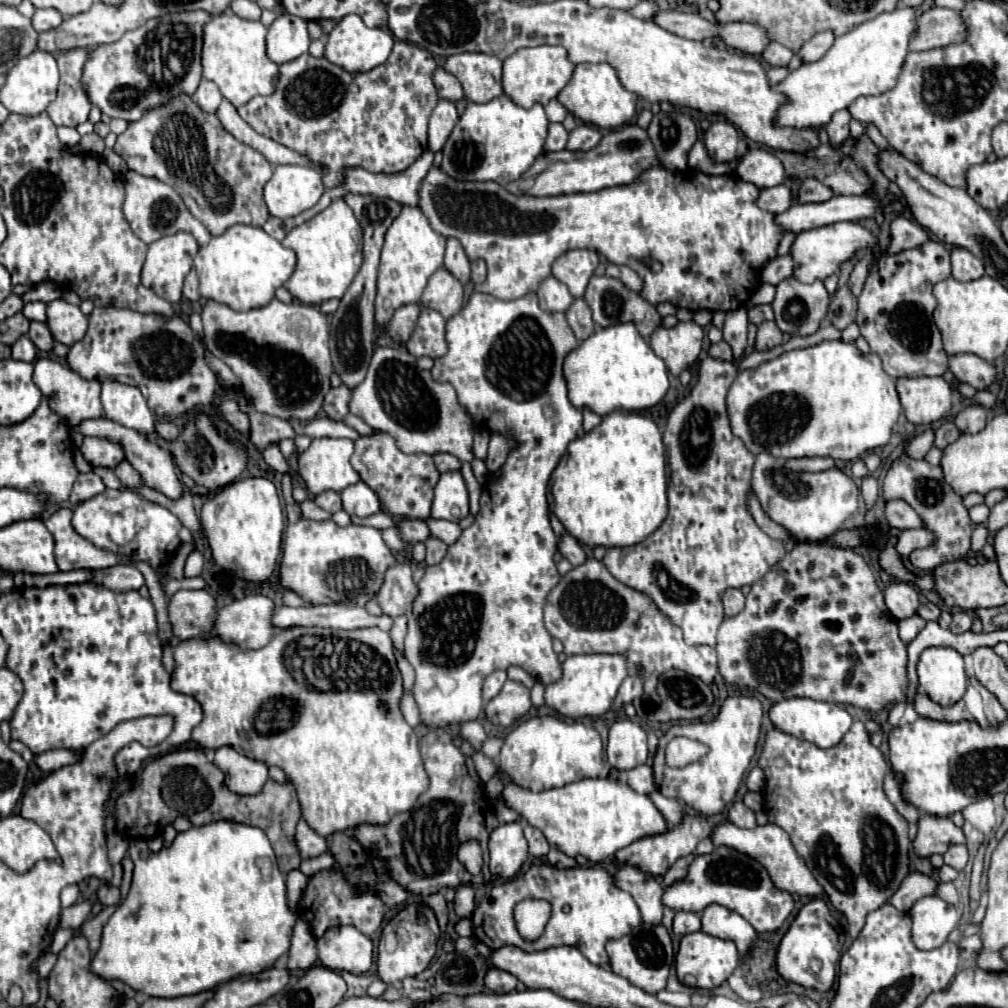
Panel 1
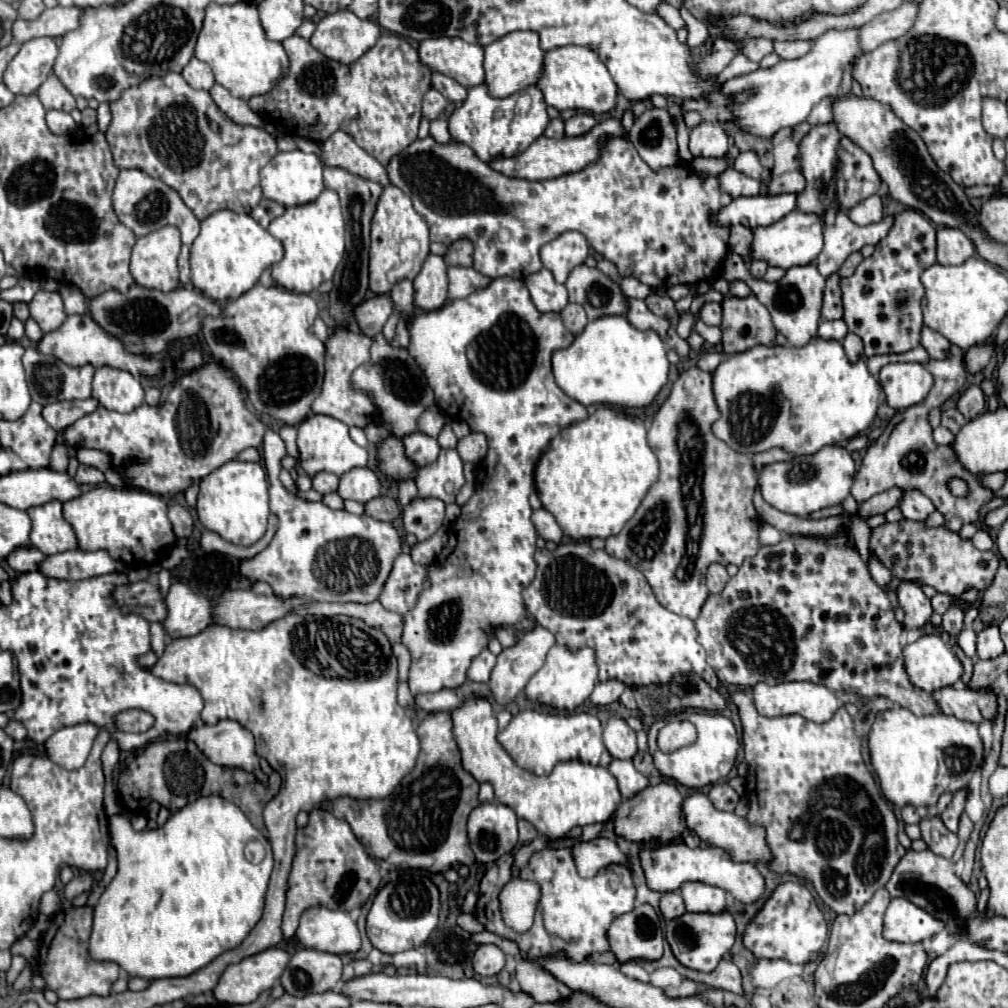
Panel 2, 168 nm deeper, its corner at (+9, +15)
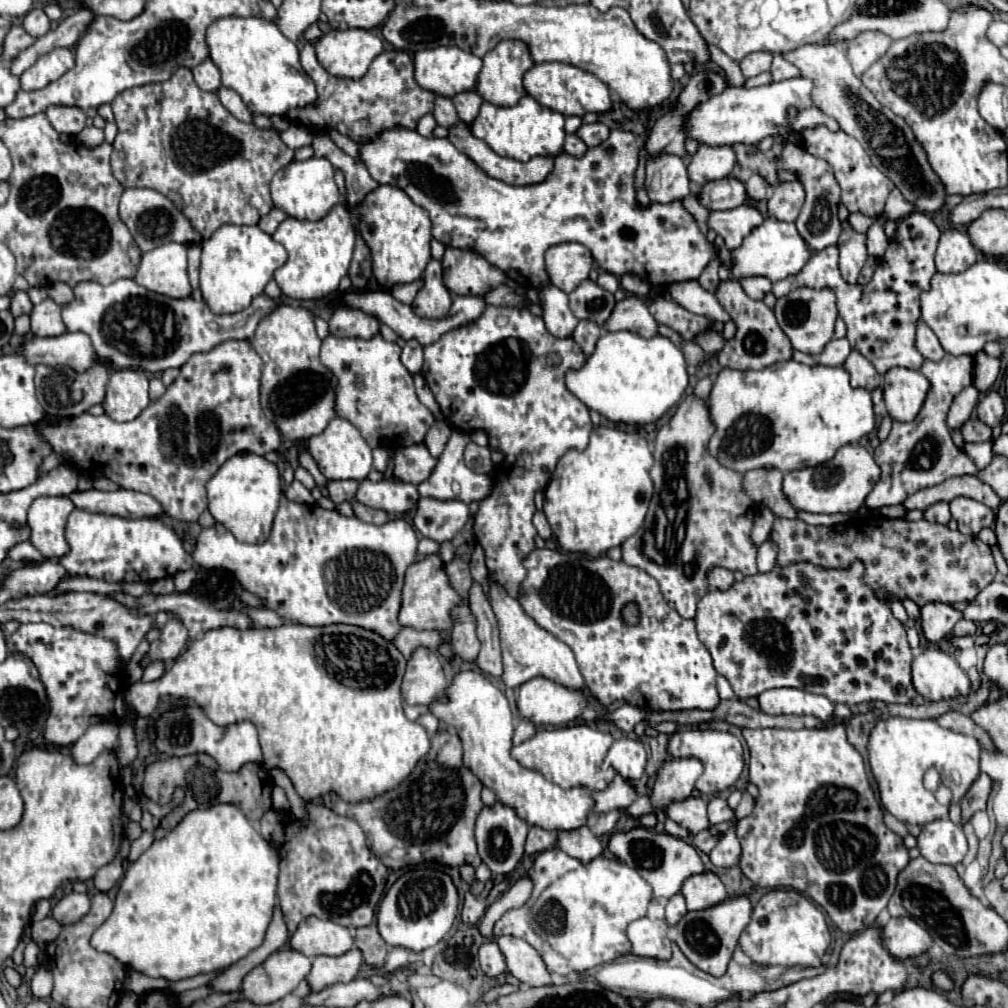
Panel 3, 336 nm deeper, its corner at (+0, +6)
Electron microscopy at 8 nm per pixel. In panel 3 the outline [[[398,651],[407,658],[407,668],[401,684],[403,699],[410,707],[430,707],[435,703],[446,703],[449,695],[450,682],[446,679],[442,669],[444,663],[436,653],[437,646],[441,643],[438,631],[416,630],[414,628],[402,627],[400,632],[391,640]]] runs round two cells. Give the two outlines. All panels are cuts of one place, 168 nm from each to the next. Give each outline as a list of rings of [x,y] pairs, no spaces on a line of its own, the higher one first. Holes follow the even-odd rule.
[[[402,627],[394,640],[391,641],[405,658],[410,659],[412,654],[421,647],[436,651],[437,646],[441,643],[441,637],[438,631]]]
[[[421,647],[418,648],[414,654],[407,659],[407,668],[405,669],[405,675],[401,684],[401,691],[403,699],[408,703],[410,707],[430,707],[435,703],[446,703],[449,695],[450,682],[446,679],[442,669],[442,658],[431,650],[431,648]]]

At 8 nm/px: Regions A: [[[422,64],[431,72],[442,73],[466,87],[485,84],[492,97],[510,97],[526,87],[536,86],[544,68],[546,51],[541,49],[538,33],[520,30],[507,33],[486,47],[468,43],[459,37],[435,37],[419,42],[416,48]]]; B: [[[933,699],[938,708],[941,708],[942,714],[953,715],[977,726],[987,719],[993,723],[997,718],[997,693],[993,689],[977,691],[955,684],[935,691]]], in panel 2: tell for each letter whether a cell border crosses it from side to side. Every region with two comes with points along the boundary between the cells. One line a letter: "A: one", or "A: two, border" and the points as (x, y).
A: two, border (484, 48), (483, 66), (484, 83)
B: one

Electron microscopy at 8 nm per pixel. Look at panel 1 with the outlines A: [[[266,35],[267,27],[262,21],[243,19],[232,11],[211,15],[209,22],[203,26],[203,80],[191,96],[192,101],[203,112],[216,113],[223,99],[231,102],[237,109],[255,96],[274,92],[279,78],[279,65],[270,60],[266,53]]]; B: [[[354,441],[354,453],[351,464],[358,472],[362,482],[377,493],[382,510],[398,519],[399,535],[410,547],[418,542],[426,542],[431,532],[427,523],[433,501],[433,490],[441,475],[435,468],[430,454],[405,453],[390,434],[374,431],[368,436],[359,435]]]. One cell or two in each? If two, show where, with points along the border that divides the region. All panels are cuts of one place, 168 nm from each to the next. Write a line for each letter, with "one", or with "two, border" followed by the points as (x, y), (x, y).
A: two, border (203, 79), (209, 79), (217, 87), (223, 98)
B: two, border (398, 520), (400, 518), (420, 518), (426, 520)

